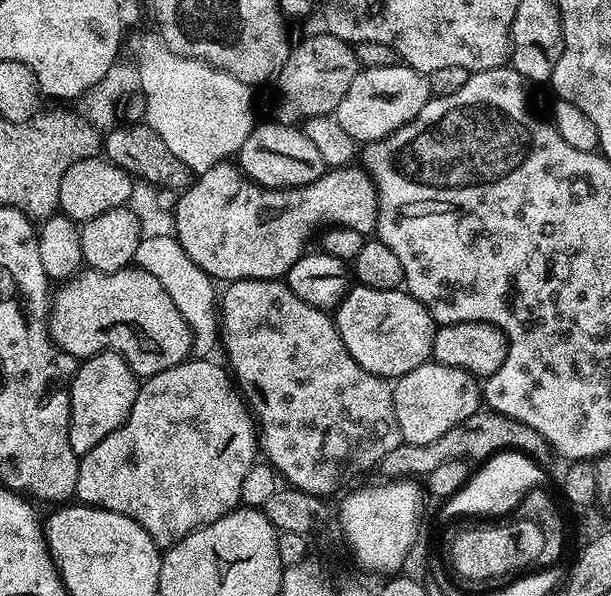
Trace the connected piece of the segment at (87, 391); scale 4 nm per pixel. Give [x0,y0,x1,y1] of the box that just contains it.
[68,352,139,457]

